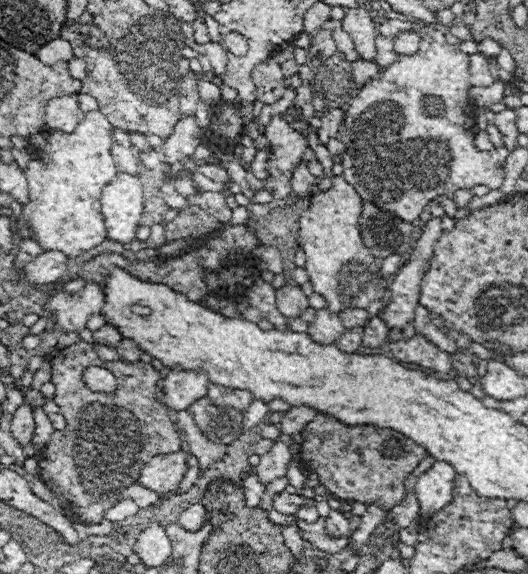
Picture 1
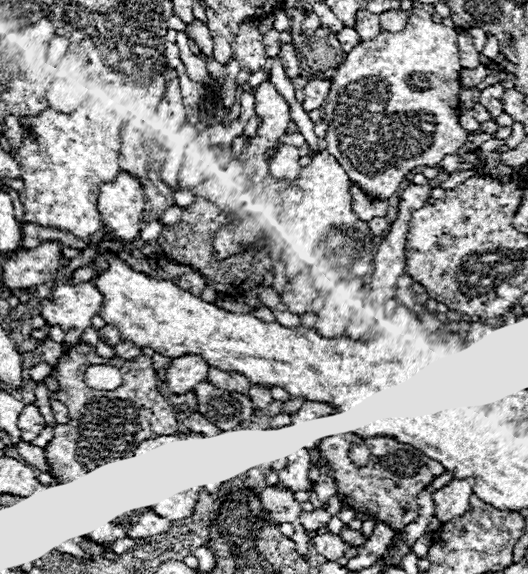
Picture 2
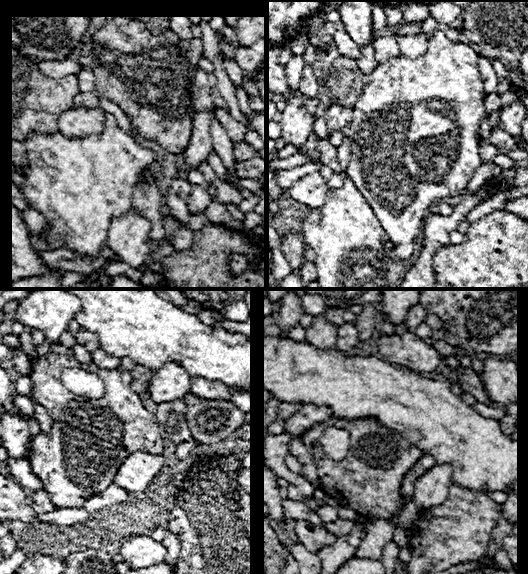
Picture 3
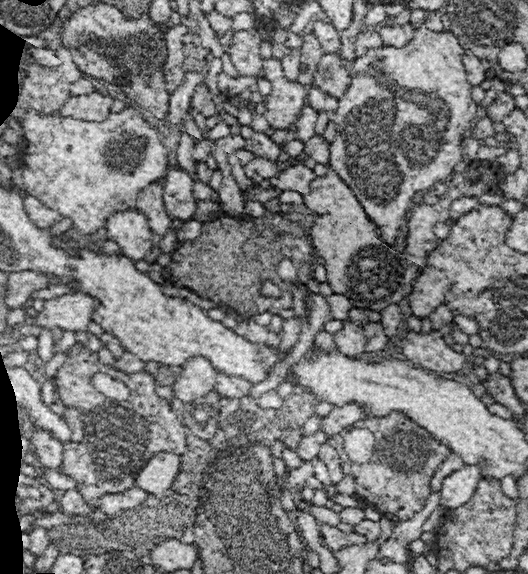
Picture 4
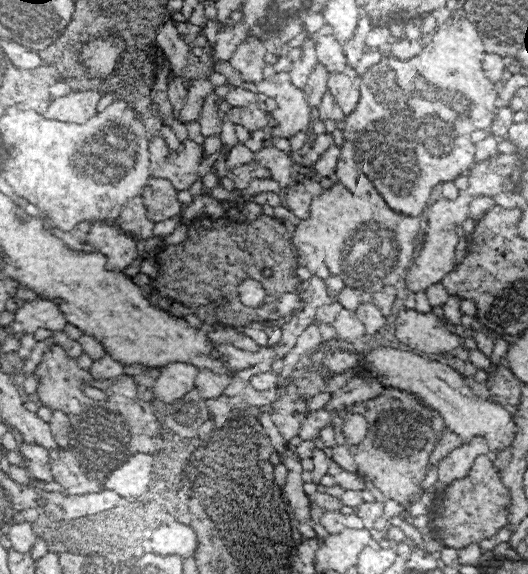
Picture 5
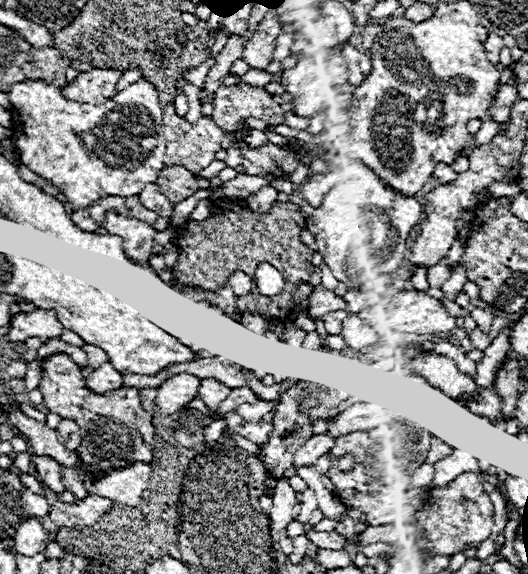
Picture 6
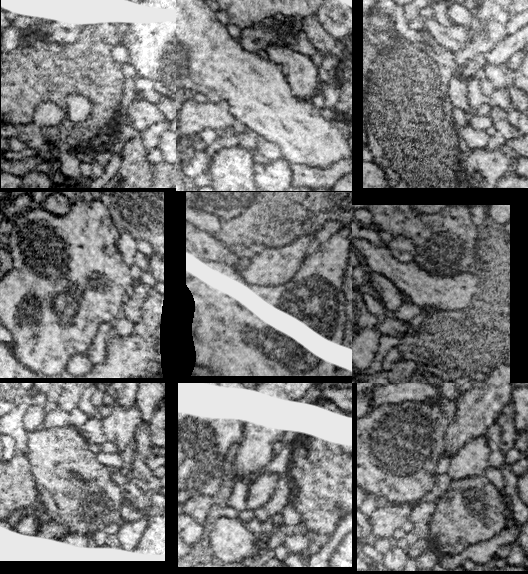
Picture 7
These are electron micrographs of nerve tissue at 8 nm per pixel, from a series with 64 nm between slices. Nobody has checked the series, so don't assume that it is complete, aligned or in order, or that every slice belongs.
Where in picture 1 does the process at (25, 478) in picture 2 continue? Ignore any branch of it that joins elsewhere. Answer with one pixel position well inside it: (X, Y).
(7, 487)

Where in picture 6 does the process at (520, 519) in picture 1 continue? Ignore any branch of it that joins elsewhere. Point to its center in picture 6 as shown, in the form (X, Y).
(520, 488)

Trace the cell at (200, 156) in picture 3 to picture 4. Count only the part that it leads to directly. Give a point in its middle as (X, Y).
(181, 100)

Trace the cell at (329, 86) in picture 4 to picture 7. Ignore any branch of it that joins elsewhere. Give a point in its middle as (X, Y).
(1, 261)

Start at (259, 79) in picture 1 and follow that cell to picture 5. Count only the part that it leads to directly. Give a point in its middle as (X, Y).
(249, 60)

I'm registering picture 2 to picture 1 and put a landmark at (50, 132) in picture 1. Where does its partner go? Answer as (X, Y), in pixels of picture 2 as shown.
(50, 118)

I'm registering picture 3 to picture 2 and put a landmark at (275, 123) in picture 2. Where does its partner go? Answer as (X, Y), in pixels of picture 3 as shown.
(295, 149)

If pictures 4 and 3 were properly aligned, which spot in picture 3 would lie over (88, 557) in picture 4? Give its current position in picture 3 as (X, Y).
(62, 555)

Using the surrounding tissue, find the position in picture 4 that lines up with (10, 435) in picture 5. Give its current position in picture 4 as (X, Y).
(28, 431)

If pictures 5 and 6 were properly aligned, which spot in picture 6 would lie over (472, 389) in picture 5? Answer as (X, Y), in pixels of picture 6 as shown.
(471, 372)

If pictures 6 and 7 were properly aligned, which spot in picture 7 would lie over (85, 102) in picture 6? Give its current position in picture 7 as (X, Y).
(263, 286)

